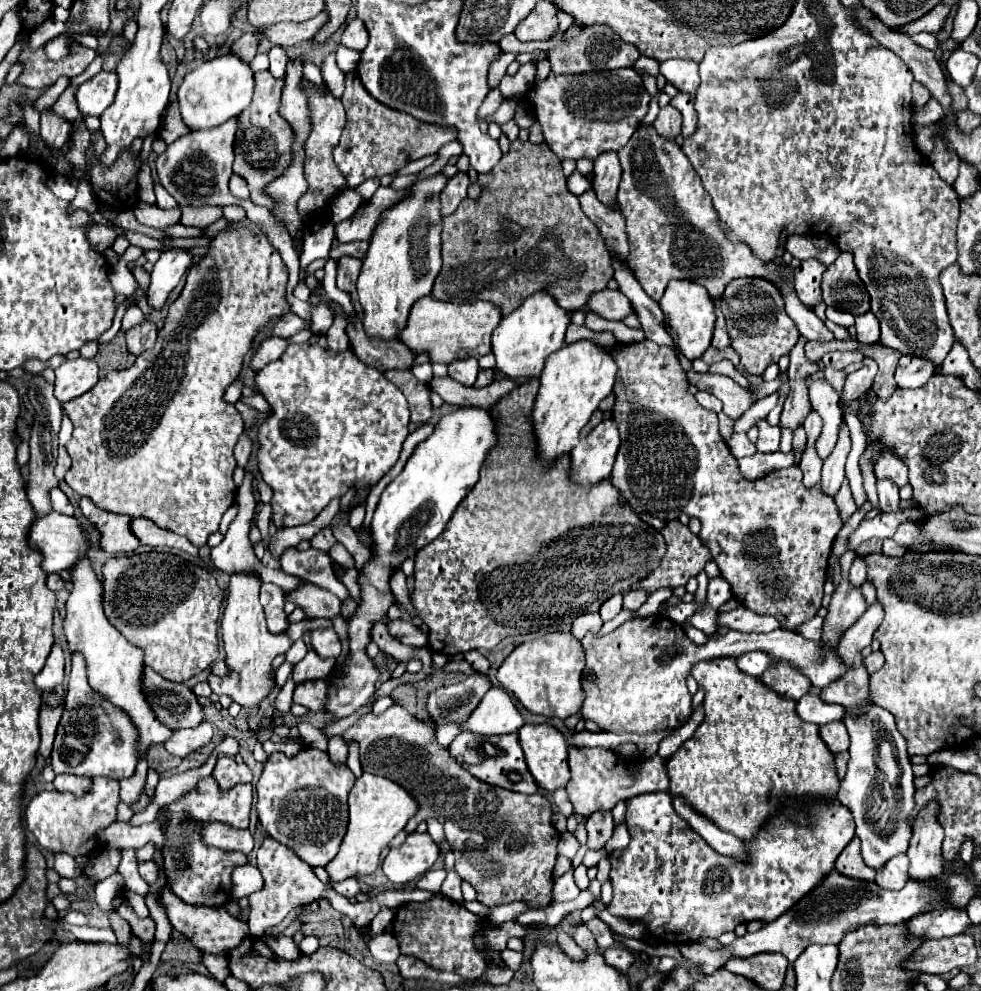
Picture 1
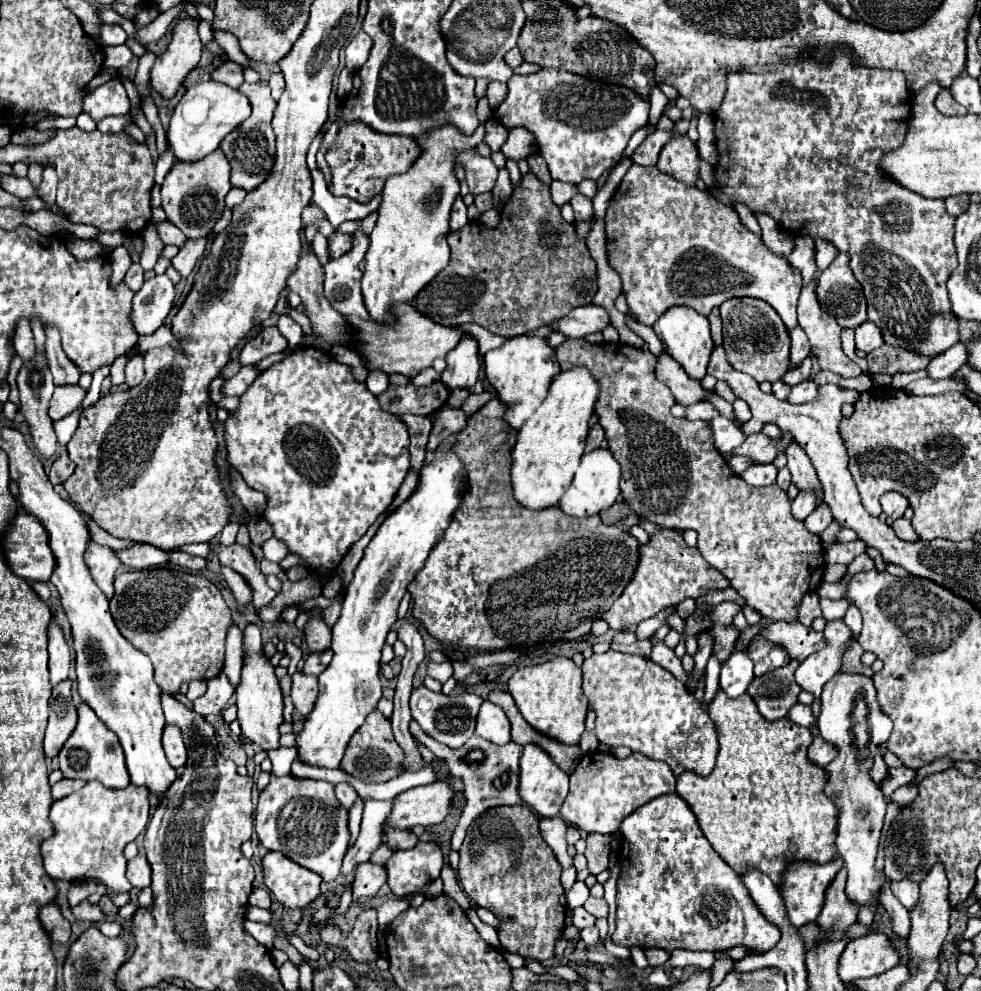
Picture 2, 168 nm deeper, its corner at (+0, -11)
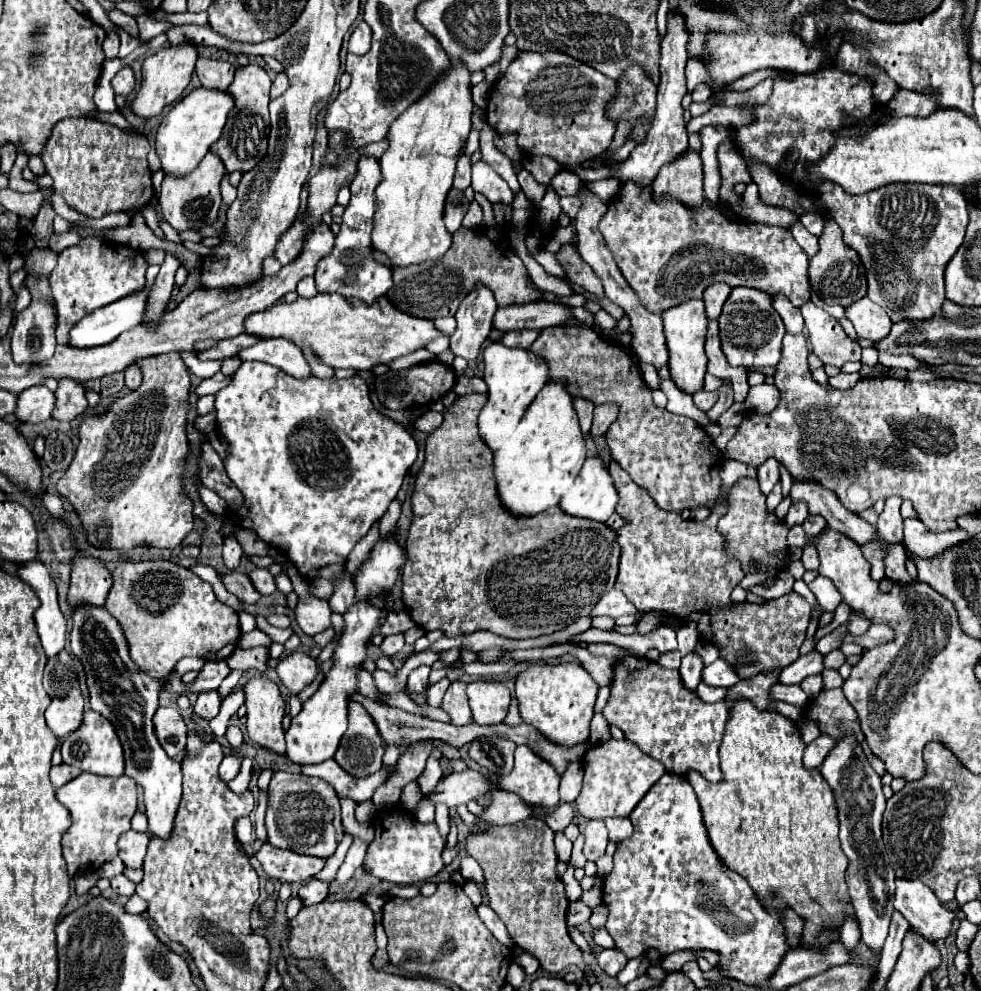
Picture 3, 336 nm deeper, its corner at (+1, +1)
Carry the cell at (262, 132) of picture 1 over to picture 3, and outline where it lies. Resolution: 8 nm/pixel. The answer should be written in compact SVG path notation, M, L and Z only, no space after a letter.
M249 64L245 68L237 68L235 80L227 88L231 96L235 96L235 108L231 110L223 136L211 146L211 152L215 152L223 160L227 172L235 172L235 170L247 172L267 154L269 88L271 88L271 78L263 66Z

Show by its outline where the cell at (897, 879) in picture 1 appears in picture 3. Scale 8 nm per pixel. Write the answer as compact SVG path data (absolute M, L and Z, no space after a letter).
M897 878L895 910L899 910L919 934L925 934L933 942L943 940L951 930L951 922L959 916L943 908L921 880L909 878Z

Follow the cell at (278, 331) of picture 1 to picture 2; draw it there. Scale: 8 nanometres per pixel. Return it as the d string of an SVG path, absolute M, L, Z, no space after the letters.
M262 328L260 334L256 334L254 338L250 338L244 348L240 350L240 364L248 366L248 364L256 364L258 360L266 358L268 354L274 352L282 352L288 348L286 338L278 332L278 328Z

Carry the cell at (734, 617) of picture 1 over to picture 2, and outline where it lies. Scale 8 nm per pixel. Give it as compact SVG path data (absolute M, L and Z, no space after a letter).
M780 620L780 622L774 622L772 626L760 630L760 634L770 642L780 644L798 662L802 662L810 654L818 652L820 648L824 648L822 632L814 632L812 628L802 626L800 622Z

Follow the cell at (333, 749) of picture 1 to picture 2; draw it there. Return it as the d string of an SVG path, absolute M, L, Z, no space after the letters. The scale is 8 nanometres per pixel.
M338 784L338 786L336 786L336 798L338 798L338 802L340 802L342 808L350 810L350 808L354 806L358 794L356 794L356 790L354 790L352 786L348 786L348 784Z

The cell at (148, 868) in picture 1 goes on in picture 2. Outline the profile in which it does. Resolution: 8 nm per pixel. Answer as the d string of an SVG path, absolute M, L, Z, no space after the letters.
M144 854L134 856L132 860L128 860L126 878L128 878L128 882L134 888L146 888L146 886L150 886L150 864L148 864Z

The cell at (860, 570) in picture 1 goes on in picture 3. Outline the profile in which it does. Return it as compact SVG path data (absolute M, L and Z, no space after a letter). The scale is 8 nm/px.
M855 612L849 614L849 618L847 618L847 626L849 626L849 630L851 630L853 634L857 634L857 636L859 636L859 632L865 632L865 630L869 628L867 620L863 620L863 618L861 618L859 614L855 614Z

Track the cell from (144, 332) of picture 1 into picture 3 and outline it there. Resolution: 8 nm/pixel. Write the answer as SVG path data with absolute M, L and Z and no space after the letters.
M131 364L125 370L125 386L129 390L135 390L135 388L139 388L139 384L141 384L141 368L137 364Z

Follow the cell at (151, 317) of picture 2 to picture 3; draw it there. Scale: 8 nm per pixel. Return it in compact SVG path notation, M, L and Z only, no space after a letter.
M149 266L147 268L147 274L145 274L145 286L139 290L139 292L133 292L133 294L127 294L103 308L97 308L95 312L91 312L89 316L85 316L79 324L75 324L75 328L71 330L71 346L77 346L77 348L91 348L91 346L101 346L101 344L109 344L111 340L115 340L121 332L127 332L135 326L139 326L143 322L143 316L145 316L145 308L147 308L147 298L149 298L149 292L151 292L151 286L155 284L155 278L157 278L157 272L159 272L159 266Z

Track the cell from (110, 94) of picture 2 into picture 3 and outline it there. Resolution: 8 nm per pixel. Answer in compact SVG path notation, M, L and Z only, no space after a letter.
M123 68L115 74L115 78L111 80L113 84L113 90L115 94L121 94L121 96L129 96L131 90L135 88L135 74L131 68Z

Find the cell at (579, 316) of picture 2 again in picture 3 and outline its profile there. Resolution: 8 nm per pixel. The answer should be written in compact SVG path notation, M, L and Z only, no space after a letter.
M539 300L535 304L517 304L511 308L497 308L493 328L511 332L511 330L543 330L547 326L561 326L573 318L571 306L561 302Z

